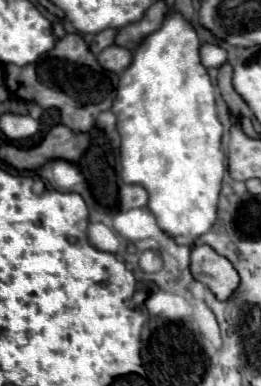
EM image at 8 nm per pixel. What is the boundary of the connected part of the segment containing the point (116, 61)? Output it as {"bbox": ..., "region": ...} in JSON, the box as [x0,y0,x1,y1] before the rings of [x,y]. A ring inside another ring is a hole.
{"bbox":[98,44,132,74],"region":[[[116,44],[98,54],[98,62],[102,64],[102,68],[116,72],[116,74],[122,72],[130,64],[130,60],[132,60],[132,52],[126,48],[120,48]]]}

